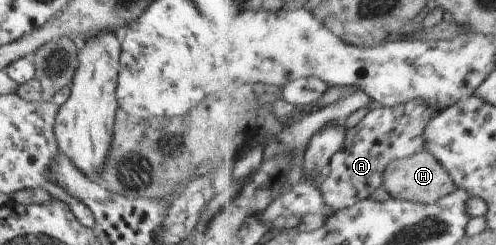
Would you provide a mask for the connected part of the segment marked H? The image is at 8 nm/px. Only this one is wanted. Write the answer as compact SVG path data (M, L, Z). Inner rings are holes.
M424 148L408 158L392 163L385 174L385 187L397 199L436 204L446 195L452 194L458 188L458 184L438 157L434 156L428 148Z

